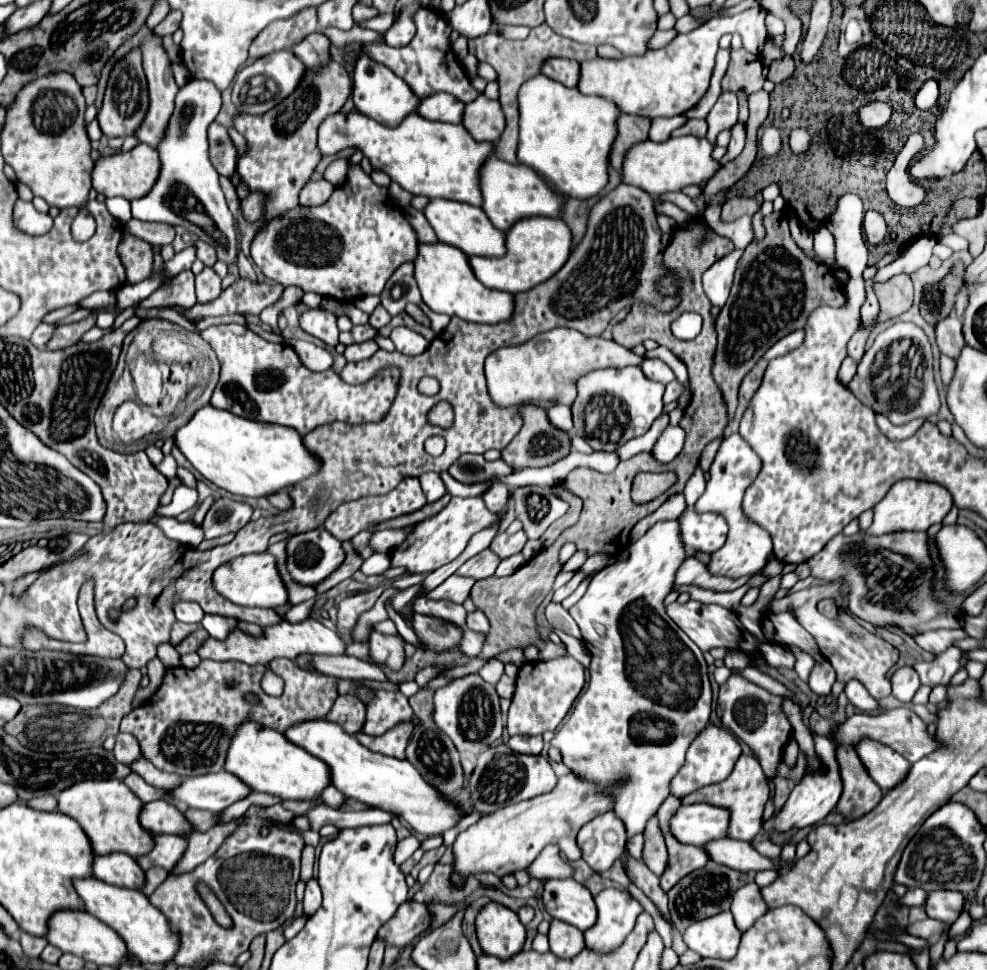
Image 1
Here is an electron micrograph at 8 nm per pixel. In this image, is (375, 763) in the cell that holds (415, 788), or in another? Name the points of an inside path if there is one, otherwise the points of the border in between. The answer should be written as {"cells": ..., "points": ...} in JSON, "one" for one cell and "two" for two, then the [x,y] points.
{"cells":"one","points":[[394,779]]}

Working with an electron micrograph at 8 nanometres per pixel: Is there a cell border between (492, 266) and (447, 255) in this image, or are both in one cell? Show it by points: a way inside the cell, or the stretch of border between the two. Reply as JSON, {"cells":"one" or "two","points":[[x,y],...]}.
{"cells":"two","points":[[467,256],[467,262],[472,267],[476,279],[479,279],[482,285],[513,294]]}

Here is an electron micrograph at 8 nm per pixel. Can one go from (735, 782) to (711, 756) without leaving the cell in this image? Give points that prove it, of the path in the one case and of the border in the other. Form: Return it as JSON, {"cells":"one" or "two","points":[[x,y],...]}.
{"cells":"two","points":[[680,799],[696,792],[696,789],[724,781],[732,773],[734,765],[742,754]]}

